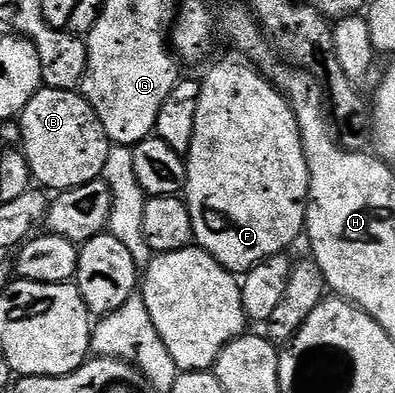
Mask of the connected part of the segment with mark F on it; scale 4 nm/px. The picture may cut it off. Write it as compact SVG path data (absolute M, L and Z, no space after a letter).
M239 51L227 53L219 57L207 69L207 74L201 77L199 86L201 95L197 99L197 123L193 123L193 143L185 154L187 162L187 187L185 200L189 207L189 215L193 219L193 231L198 248L203 249L217 259L226 269L236 275L246 274L248 269L259 265L267 257L278 257L288 252L287 248L295 240L302 238L307 224L307 192L309 191L309 167L305 159L305 151L299 134L299 124L295 118L295 112L287 98L267 80L262 72L259 73L246 61L244 54Z

